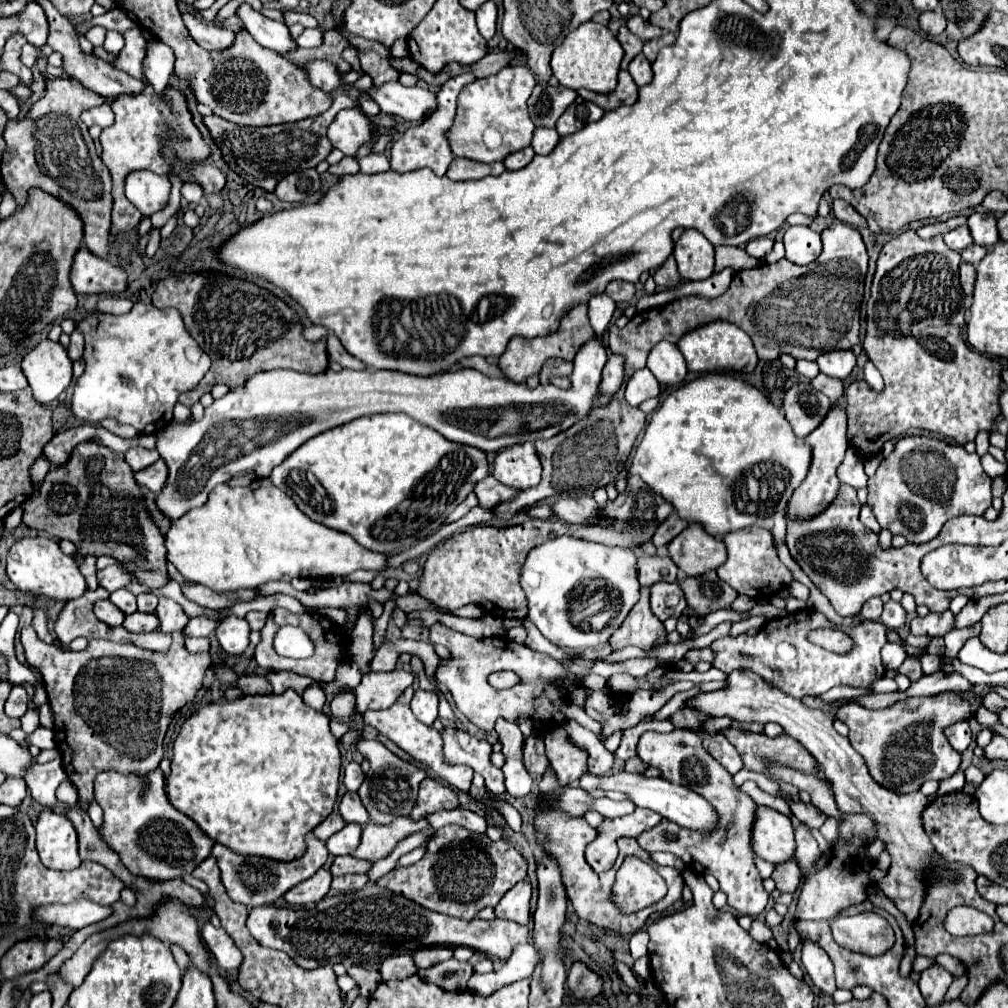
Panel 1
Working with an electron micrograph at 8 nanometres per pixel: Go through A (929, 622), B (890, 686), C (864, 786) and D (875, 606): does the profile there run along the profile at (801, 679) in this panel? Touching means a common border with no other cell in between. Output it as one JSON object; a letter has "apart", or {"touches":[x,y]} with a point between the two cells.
{"A":"apart","B":{"touches":[877,680]},"C":{"touches":[766,682]},"D":{"touches":[871,620]}}

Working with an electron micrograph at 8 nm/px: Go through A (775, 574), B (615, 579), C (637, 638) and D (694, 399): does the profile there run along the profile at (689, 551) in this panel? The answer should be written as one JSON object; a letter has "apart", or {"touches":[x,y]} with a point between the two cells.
{"A":{"touches":[725,551]},"B":"apart","C":"apart","D":{"touches":[704,529]}}

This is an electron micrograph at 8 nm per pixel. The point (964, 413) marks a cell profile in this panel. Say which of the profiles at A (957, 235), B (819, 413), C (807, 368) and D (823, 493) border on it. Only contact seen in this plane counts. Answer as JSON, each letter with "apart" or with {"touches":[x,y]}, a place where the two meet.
{"A":{"touches":[949,246]},"B":"apart","C":"apart","D":{"touches":[847,424]}}

